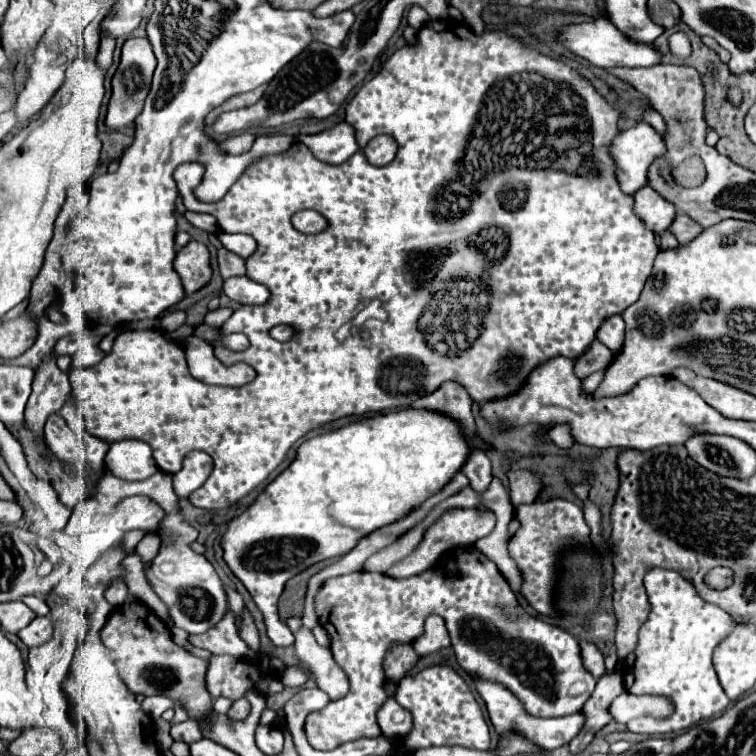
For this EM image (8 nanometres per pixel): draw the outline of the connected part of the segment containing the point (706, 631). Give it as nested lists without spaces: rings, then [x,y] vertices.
[[[664,568],[650,570],[646,590],[648,590],[648,598],[652,604],[652,612],[650,612],[650,618],[646,620],[646,624],[640,628],[638,648],[634,650],[636,662],[634,662],[634,672],[632,672],[632,686],[626,686],[626,690],[636,696],[652,694],[652,696],[668,698],[674,704],[674,716],[668,716],[668,718],[640,716],[640,718],[630,720],[626,726],[630,732],[638,732],[638,734],[680,732],[680,730],[696,724],[698,720],[704,720],[704,718],[710,718],[710,716],[722,712],[730,704],[724,688],[718,682],[718,676],[716,676],[716,670],[712,664],[712,652],[732,632],[734,620],[722,608],[700,600],[694,584],[690,580],[682,578],[680,572],[664,570]]]

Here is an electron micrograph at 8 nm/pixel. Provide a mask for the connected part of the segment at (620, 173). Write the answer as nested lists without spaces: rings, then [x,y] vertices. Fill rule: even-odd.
[[[638,122],[634,128],[620,132],[612,144],[612,156],[618,164],[616,176],[622,192],[634,194],[640,186],[646,186],[650,164],[664,156],[664,152],[664,138],[646,122]]]

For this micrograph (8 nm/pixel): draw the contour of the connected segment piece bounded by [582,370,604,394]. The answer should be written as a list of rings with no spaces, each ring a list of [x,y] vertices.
[[[600,370],[600,372],[596,372],[596,374],[588,376],[588,378],[584,378],[584,380],[582,380],[582,392],[592,394],[592,392],[598,388],[598,384],[602,382],[602,378],[604,378],[604,370]]]

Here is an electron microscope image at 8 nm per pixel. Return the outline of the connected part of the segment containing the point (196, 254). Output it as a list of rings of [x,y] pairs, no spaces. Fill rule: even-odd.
[[[192,240],[186,248],[182,248],[176,254],[174,270],[180,274],[182,284],[188,294],[194,294],[200,288],[204,288],[212,278],[210,252],[207,246],[204,246],[202,242]]]

